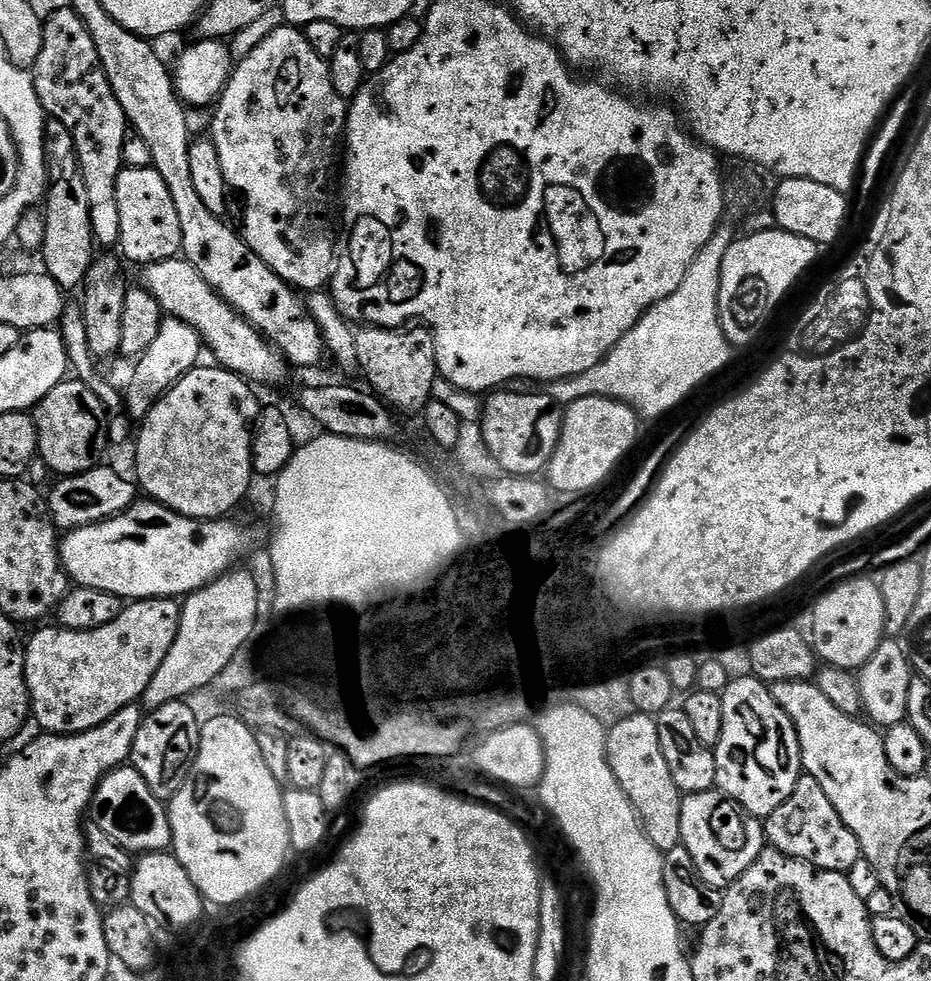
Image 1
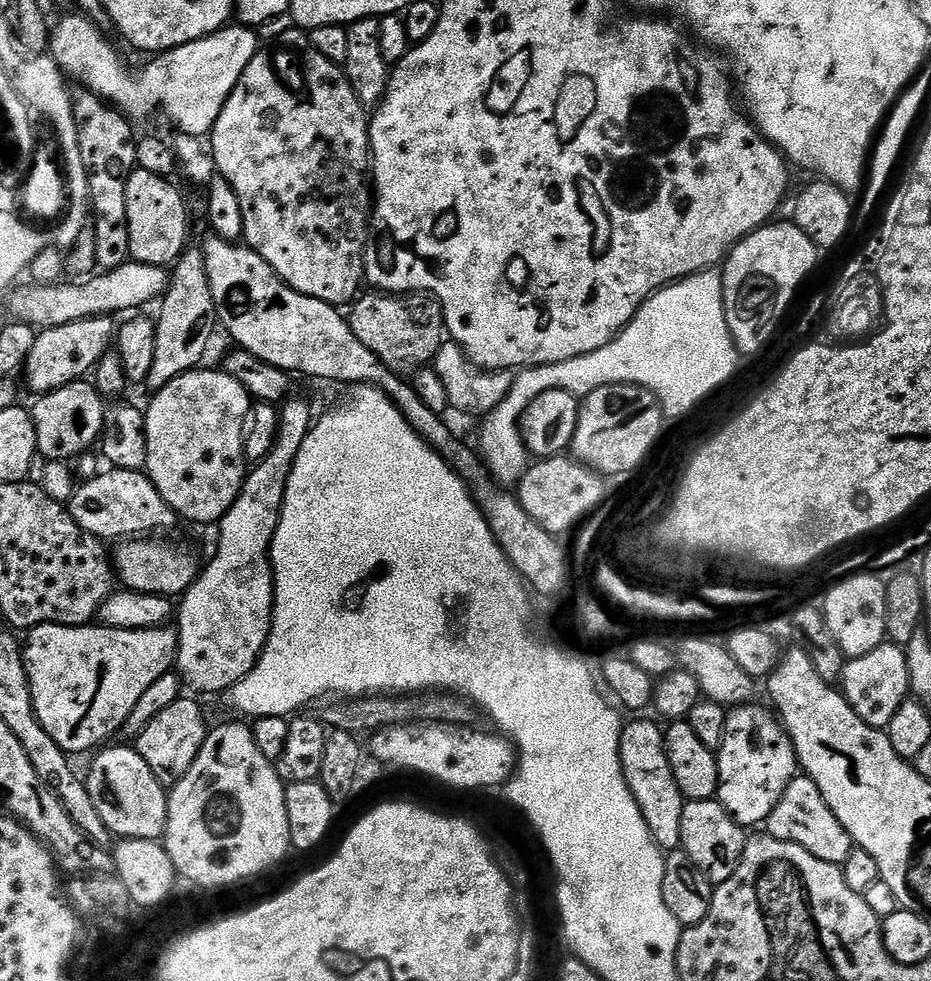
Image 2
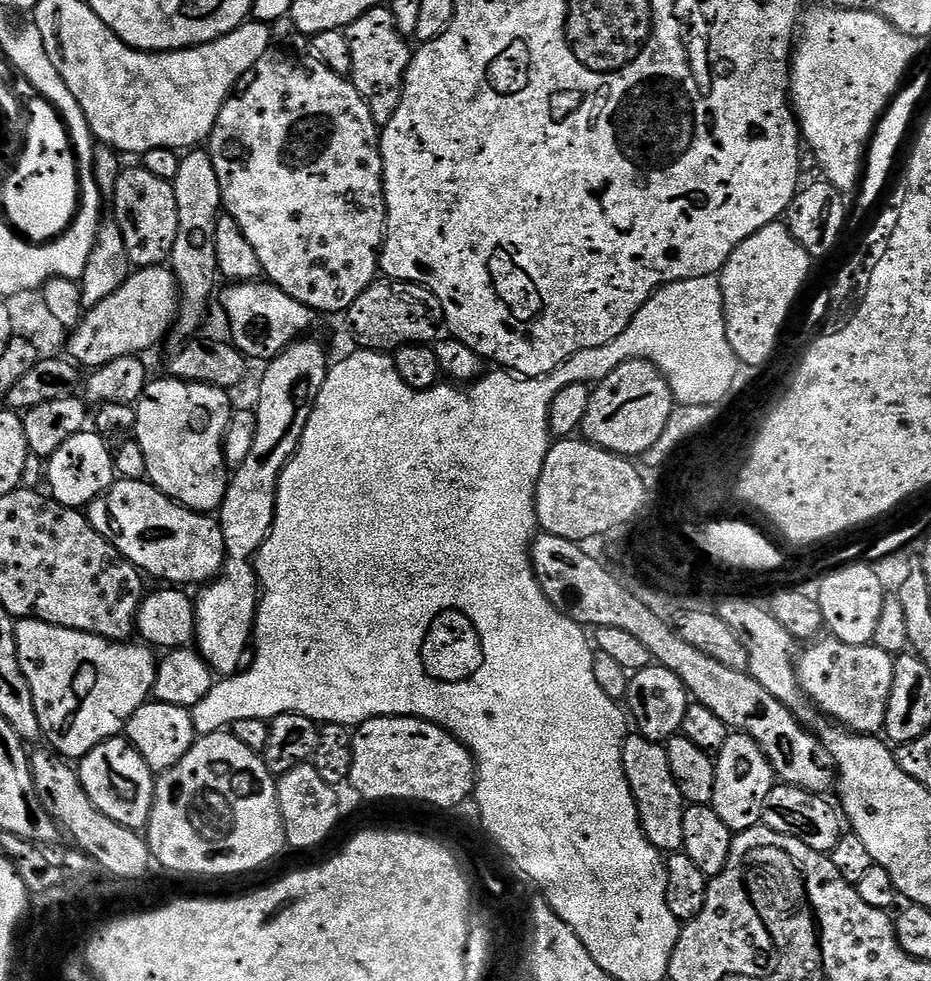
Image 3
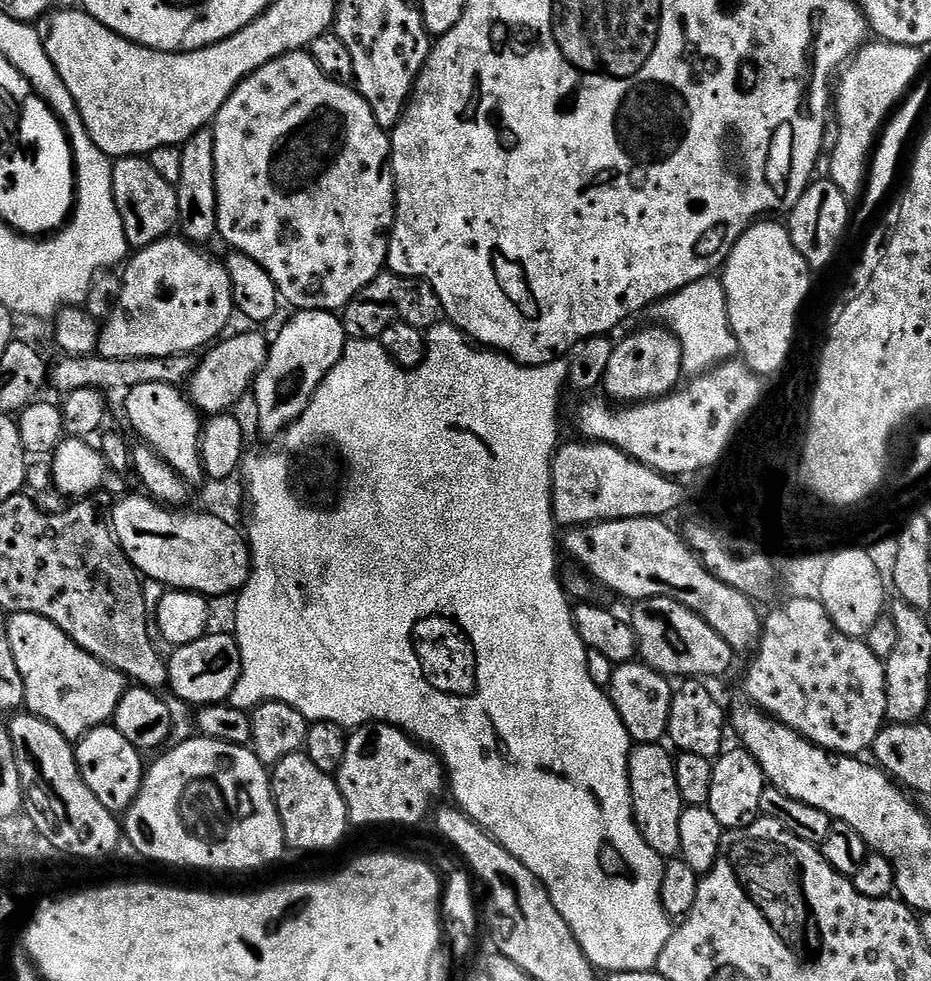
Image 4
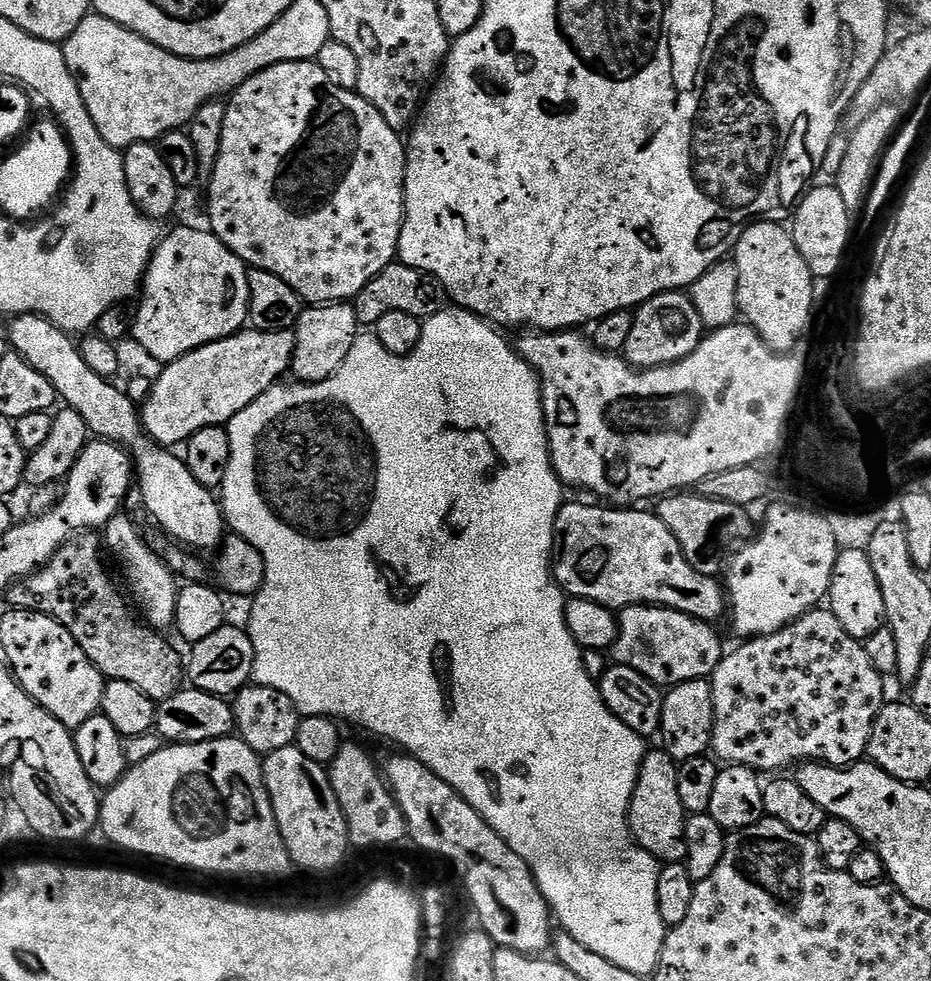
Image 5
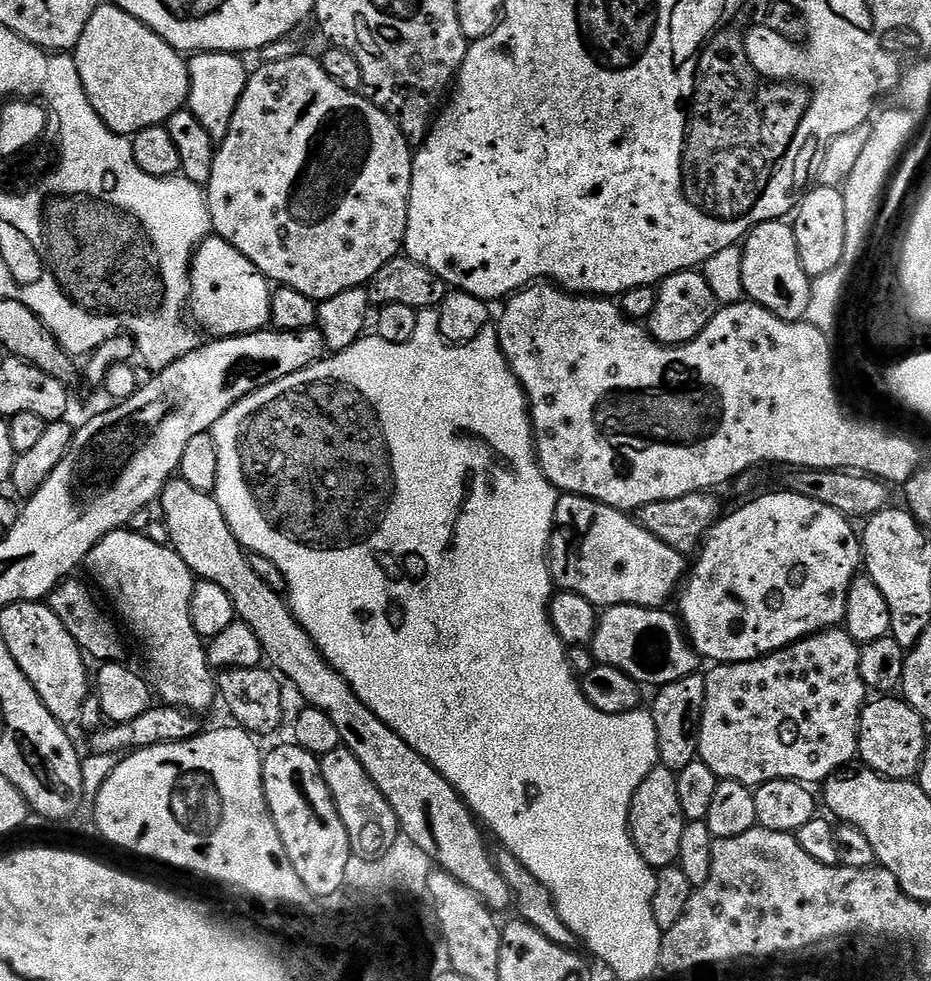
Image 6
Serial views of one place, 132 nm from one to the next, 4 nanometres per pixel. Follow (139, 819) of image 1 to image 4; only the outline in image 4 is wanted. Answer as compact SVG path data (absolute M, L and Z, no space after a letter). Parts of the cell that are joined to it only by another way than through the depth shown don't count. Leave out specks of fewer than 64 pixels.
M114 726L90 728L85 736L80 737L75 745L78 770L90 786L94 798L106 806L113 814L127 813L129 806L136 800L144 781L146 760L143 760L141 749L135 748Z

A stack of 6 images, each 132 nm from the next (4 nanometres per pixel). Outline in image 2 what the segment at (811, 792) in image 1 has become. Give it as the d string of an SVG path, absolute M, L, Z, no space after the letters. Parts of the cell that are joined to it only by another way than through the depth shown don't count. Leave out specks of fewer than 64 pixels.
M803 774L793 776L782 798L778 798L774 810L766 821L766 832L775 840L802 846L802 850L814 854L814 858L822 858L822 862L841 866L854 847L850 834L844 829L842 822L838 822L830 806L826 806L822 798L822 790L818 790L818 786L814 786L811 778Z

